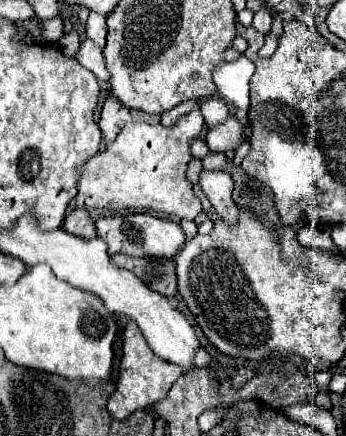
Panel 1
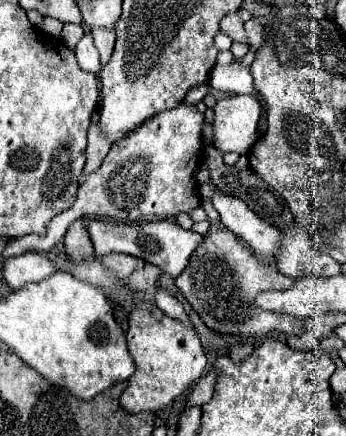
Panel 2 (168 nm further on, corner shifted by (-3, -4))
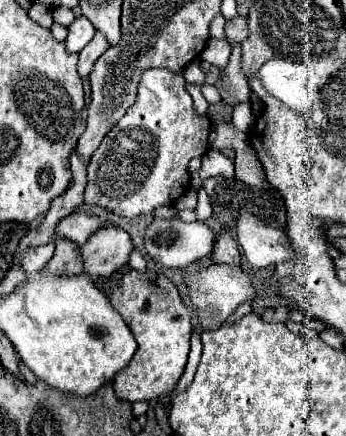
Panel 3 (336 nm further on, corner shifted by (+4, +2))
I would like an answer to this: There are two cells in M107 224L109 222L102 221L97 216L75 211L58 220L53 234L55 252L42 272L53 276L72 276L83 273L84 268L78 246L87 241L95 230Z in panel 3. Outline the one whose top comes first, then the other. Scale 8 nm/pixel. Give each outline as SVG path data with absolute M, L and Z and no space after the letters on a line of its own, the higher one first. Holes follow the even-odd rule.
M72 212L58 220L55 226L55 233L53 240L64 239L73 241L77 246L83 244L89 239L92 234L99 227L105 226L109 222L97 218L97 216L86 215L86 213Z
M64 239L54 240L55 252L42 272L53 276L72 276L84 272L77 244Z

